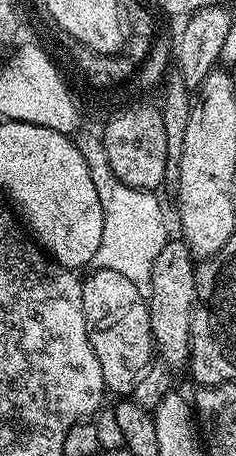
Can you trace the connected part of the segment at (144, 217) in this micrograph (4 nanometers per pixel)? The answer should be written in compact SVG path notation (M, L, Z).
M98 133L82 134L78 135L77 145L81 156L85 156L85 164L89 164L89 176L93 176L97 196L101 196L101 212L105 220L105 228L101 232L101 248L97 248L94 265L101 270L121 272L121 276L125 276L138 290L150 291L153 260L157 260L161 248L165 248L169 241L163 206L158 198L160 195L121 184L113 168L109 168L109 156L103 147L102 137Z

